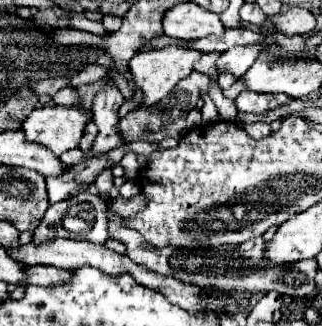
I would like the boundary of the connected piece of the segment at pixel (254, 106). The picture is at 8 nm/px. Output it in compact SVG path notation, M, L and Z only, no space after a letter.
M241 91L239 97L235 99L235 105L239 111L247 113L265 113L271 111L279 105L287 105L293 99L287 95L274 95L267 93L253 93L253 91Z

